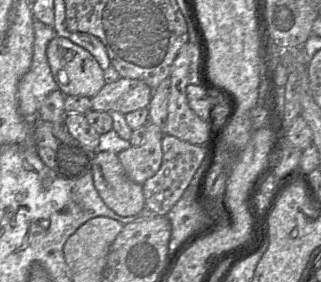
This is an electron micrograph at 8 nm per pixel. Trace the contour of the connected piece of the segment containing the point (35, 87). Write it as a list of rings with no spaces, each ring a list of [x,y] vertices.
[[[34,19],[32,63],[18,83],[19,111],[28,121],[38,118],[42,101],[50,93],[58,90],[46,54],[48,43],[56,36],[52,26]]]

